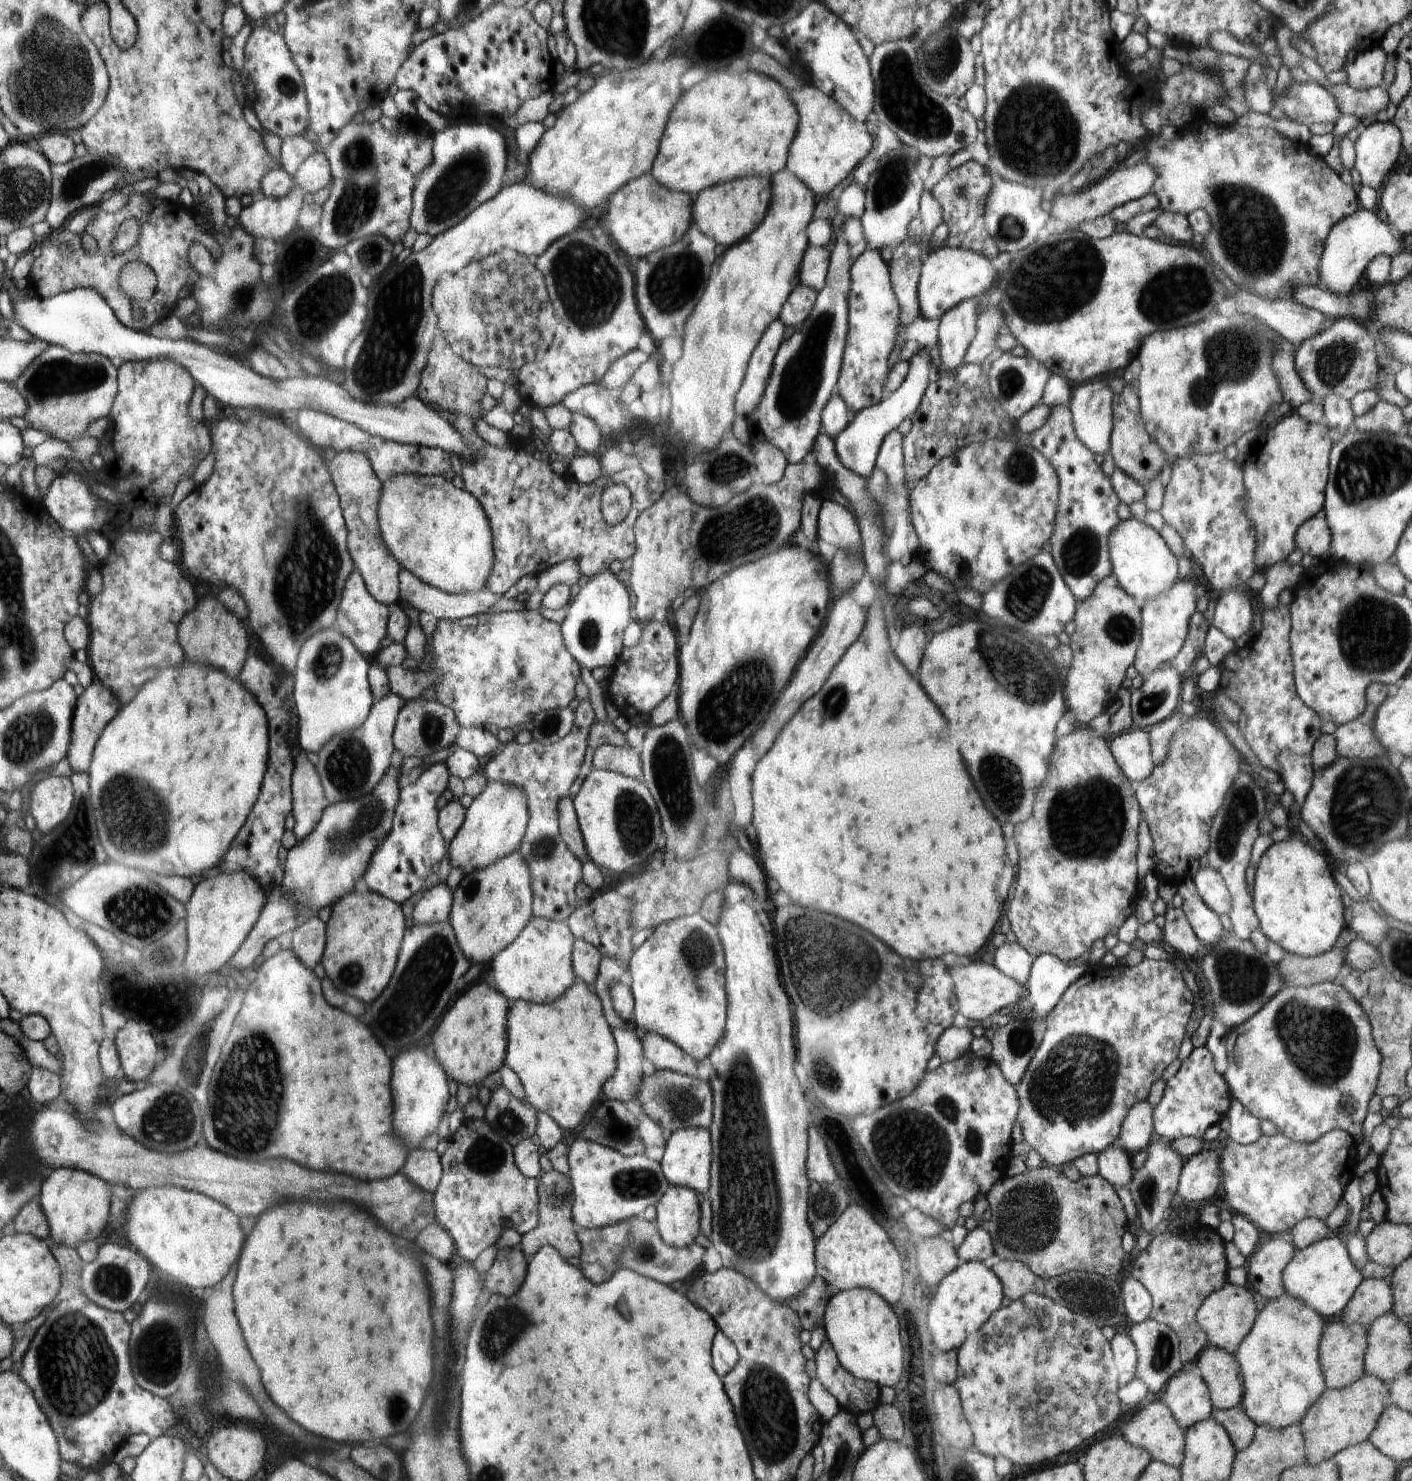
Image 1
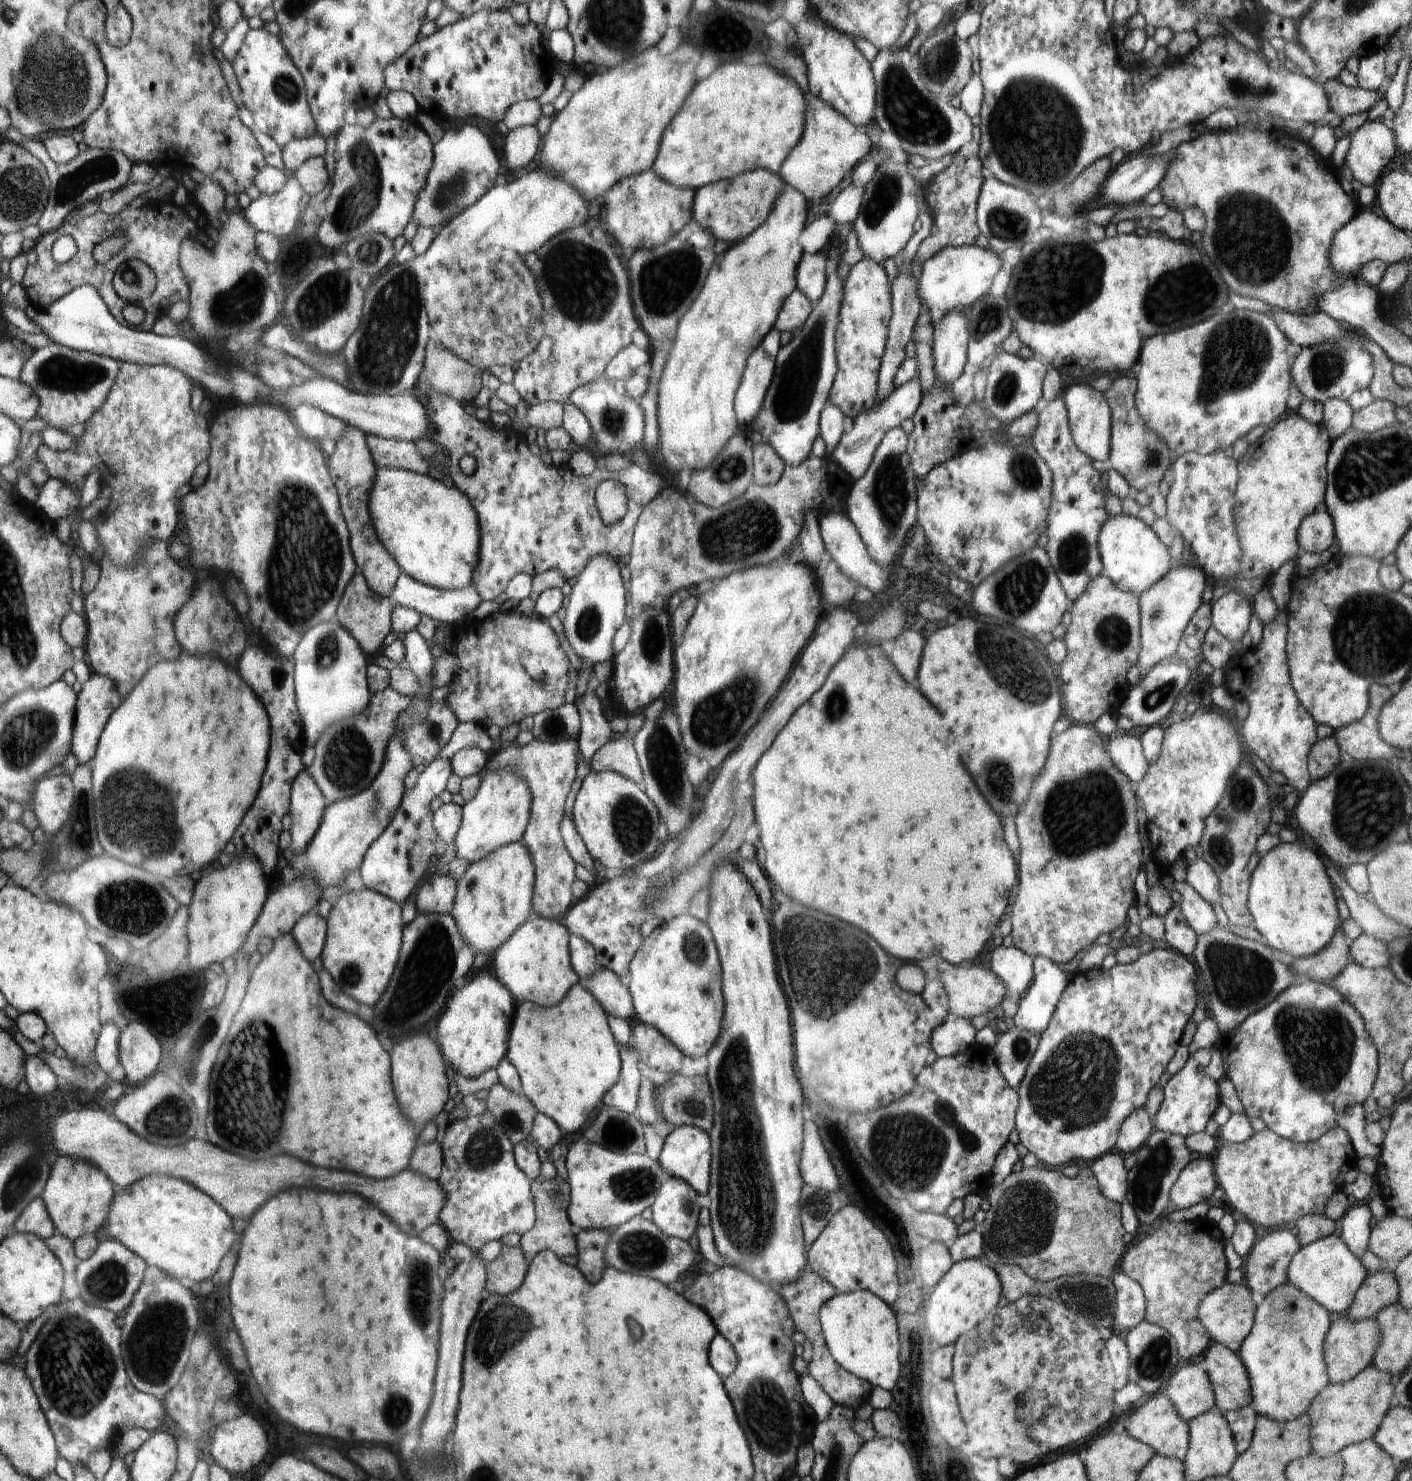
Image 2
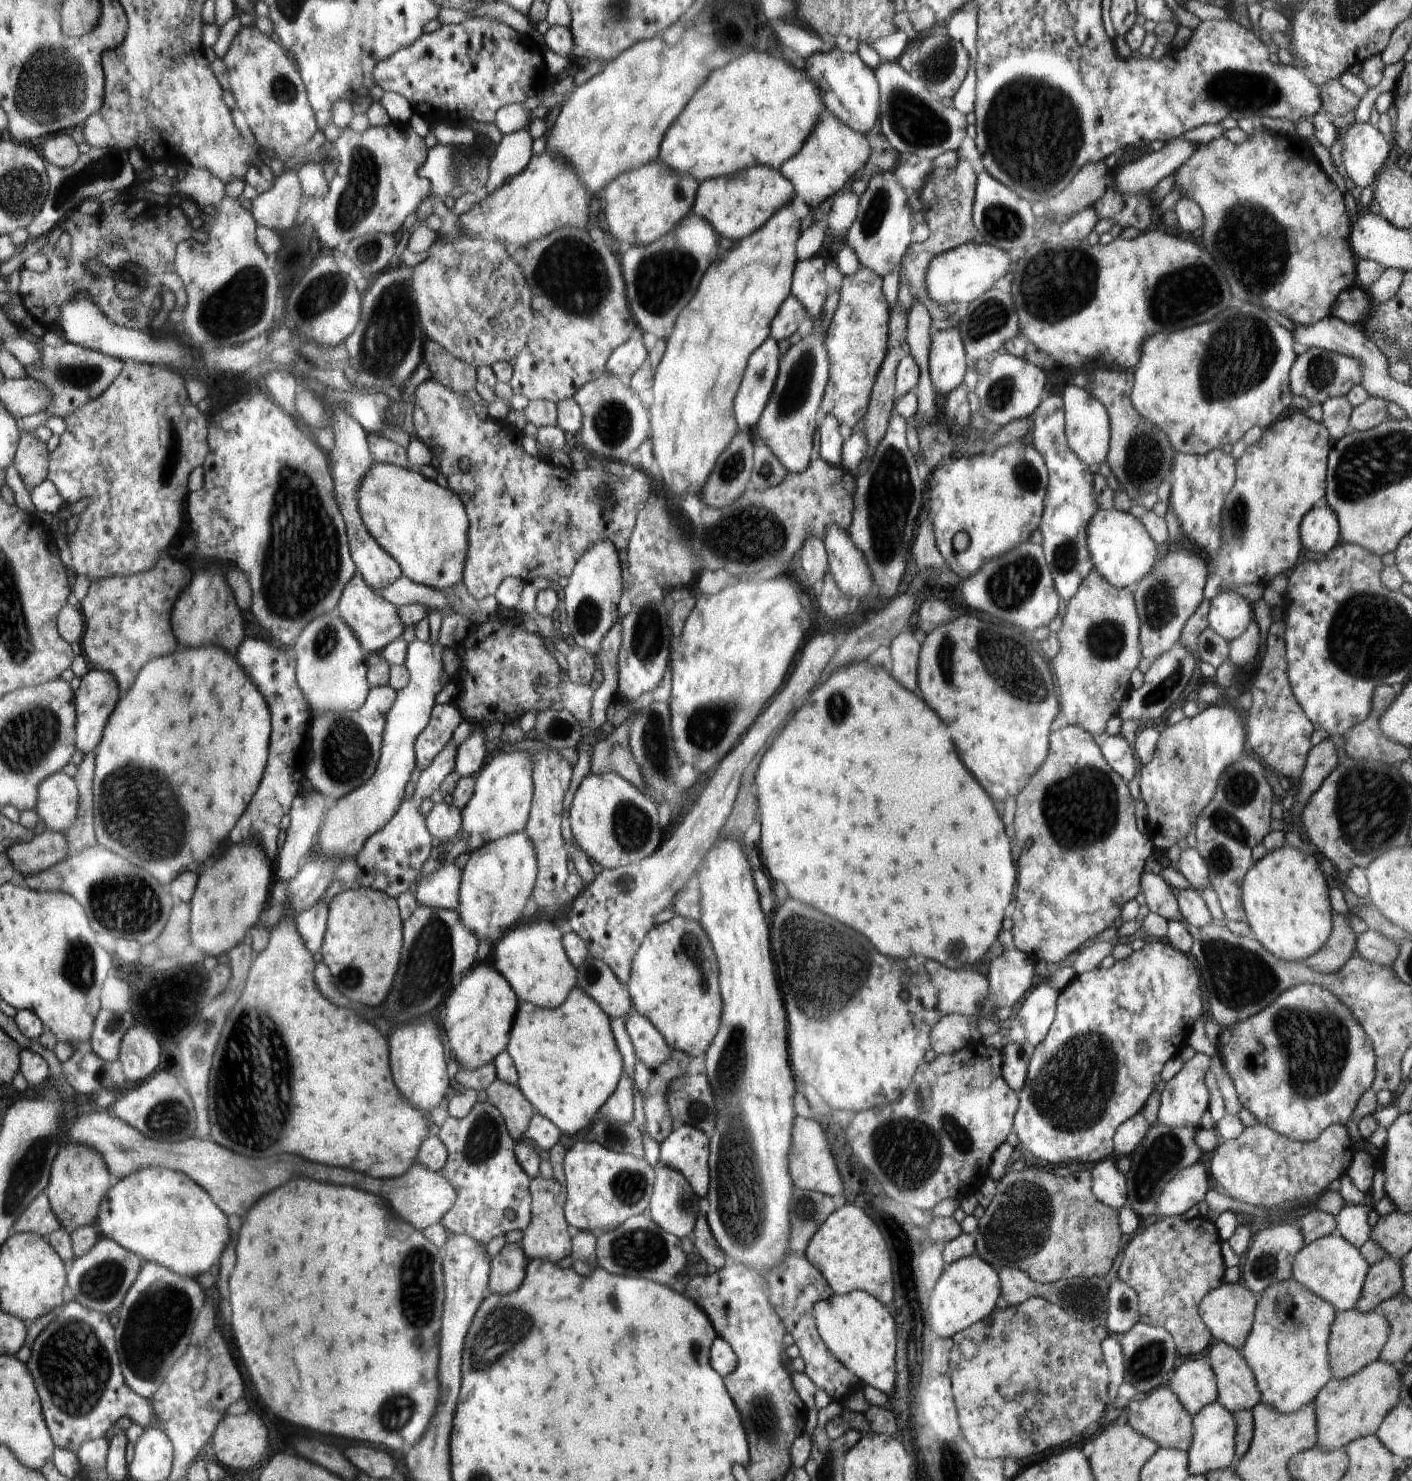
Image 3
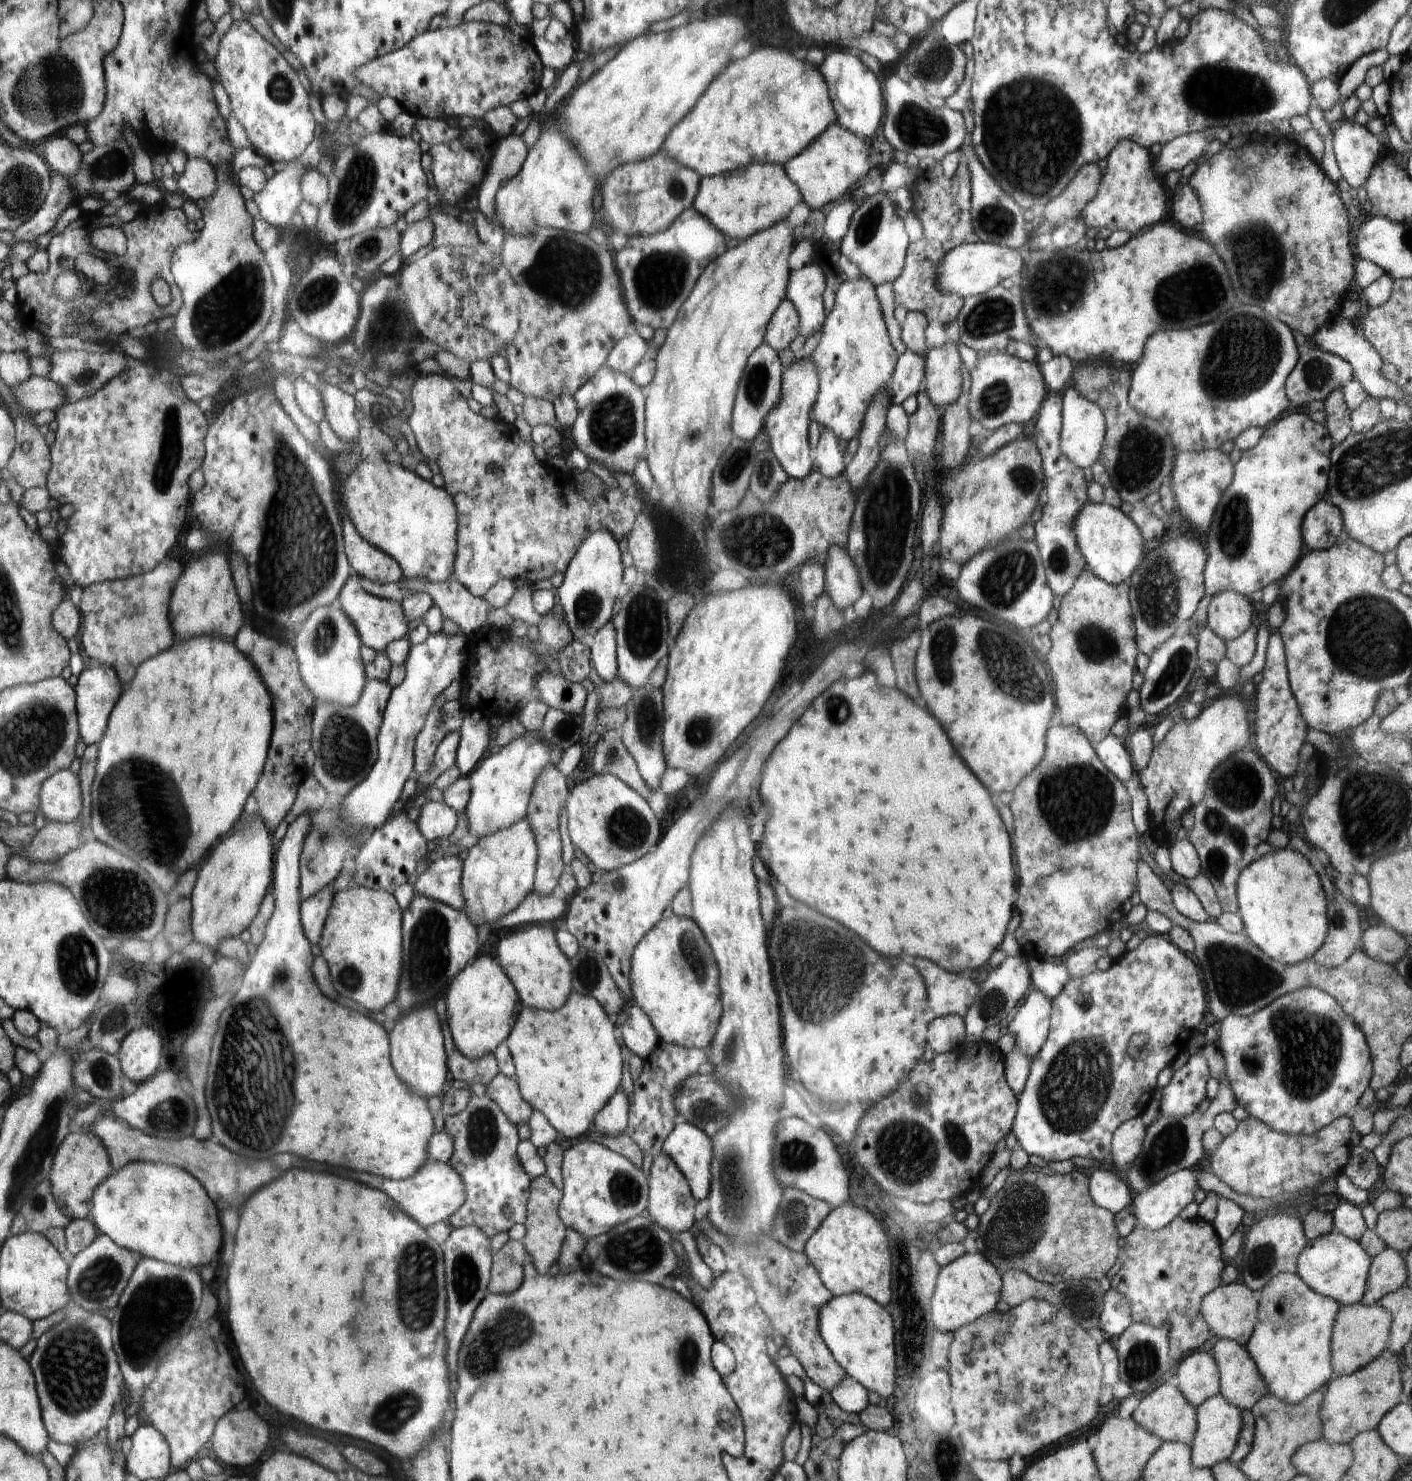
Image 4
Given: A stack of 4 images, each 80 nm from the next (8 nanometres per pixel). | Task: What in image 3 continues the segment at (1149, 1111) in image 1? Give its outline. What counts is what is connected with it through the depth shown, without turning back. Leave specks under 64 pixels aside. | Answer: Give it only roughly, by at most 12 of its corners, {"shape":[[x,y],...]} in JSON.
{"shape":[[1142,1112],[1120,1124],[1114,1157],[1130,1157],[1150,1125]]}

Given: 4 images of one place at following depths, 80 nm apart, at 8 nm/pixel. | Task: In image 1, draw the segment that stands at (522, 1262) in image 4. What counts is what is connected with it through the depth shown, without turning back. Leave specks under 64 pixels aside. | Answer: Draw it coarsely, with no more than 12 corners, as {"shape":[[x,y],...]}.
{"shape":[[520,1247],[499,1250],[484,1288],[514,1296],[528,1261]]}

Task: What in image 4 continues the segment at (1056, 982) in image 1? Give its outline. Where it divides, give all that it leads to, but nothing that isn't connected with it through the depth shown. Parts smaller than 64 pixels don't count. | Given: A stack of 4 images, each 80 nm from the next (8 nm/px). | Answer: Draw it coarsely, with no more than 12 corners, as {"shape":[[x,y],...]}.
{"shape":[[1034,989],[1006,1028],[1034,1056],[1046,1043],[1052,1000]]}

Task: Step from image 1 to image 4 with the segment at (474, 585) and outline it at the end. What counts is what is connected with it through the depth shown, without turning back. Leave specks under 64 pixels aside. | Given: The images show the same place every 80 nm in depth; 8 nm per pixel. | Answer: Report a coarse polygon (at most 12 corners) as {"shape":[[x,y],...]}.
{"shape":[[381,457],[337,480],[404,576],[455,575],[455,500]]}

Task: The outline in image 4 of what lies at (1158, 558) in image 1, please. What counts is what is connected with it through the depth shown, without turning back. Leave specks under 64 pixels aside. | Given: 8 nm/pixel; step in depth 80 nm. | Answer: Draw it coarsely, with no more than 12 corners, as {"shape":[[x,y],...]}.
{"shape":[[1086,502],[1072,534],[1086,568],[1128,583],[1144,538],[1122,510]]}

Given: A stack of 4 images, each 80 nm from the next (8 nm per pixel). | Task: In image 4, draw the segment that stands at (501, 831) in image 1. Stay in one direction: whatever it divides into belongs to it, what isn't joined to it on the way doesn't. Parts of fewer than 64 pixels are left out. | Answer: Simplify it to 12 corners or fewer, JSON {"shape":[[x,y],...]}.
{"shape":[[526,731],[468,776],[468,834],[527,818],[550,746]]}

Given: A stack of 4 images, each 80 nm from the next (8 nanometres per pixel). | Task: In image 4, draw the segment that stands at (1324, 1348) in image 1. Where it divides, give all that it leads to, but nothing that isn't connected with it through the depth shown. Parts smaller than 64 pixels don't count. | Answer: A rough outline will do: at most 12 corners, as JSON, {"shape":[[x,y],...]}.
{"shape":[[1379,1302],[1339,1306],[1337,1377],[1386,1355],[1392,1316]]}

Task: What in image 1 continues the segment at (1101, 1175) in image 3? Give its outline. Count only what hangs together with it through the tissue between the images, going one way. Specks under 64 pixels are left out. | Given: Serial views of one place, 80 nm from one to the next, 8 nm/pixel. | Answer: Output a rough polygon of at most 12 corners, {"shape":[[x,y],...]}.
{"shape":[[1119,1141],[1097,1154],[1099,1175],[1114,1188],[1135,1171]]}

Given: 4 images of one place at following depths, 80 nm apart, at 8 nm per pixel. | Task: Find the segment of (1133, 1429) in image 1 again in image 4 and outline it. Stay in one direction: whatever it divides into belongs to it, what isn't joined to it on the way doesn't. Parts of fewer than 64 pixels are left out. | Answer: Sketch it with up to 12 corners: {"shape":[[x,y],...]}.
{"shape":[[1161,1384],[1132,1418],[1163,1442],[1193,1444],[1196,1408]]}

